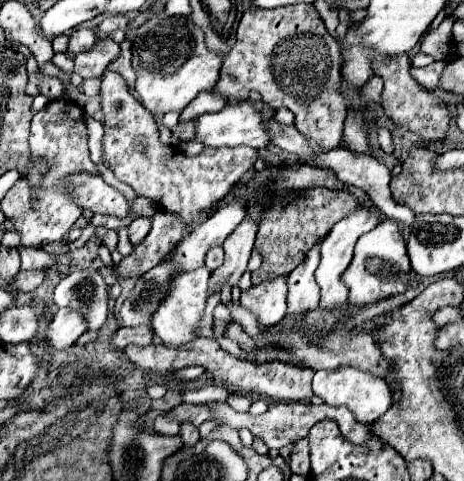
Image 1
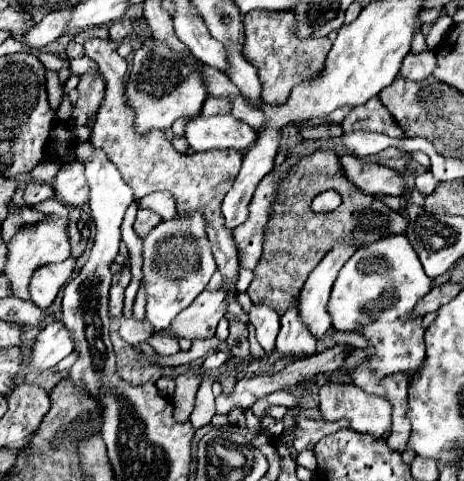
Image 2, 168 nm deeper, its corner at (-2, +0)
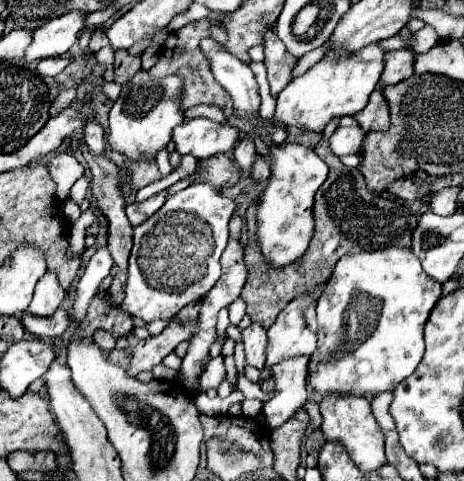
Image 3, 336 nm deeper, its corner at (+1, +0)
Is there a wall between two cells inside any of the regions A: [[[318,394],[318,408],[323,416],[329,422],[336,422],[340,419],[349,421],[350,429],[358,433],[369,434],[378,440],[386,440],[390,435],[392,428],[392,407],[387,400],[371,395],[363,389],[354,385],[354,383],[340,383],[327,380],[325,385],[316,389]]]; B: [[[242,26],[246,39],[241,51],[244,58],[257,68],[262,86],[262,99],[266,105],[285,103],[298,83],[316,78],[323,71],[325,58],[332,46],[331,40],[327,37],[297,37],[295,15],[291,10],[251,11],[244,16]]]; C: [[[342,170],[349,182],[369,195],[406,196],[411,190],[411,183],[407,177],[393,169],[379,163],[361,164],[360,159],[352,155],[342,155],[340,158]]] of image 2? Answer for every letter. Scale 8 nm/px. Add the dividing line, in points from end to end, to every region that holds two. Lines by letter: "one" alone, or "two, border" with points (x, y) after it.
A: one
B: one
C: one

